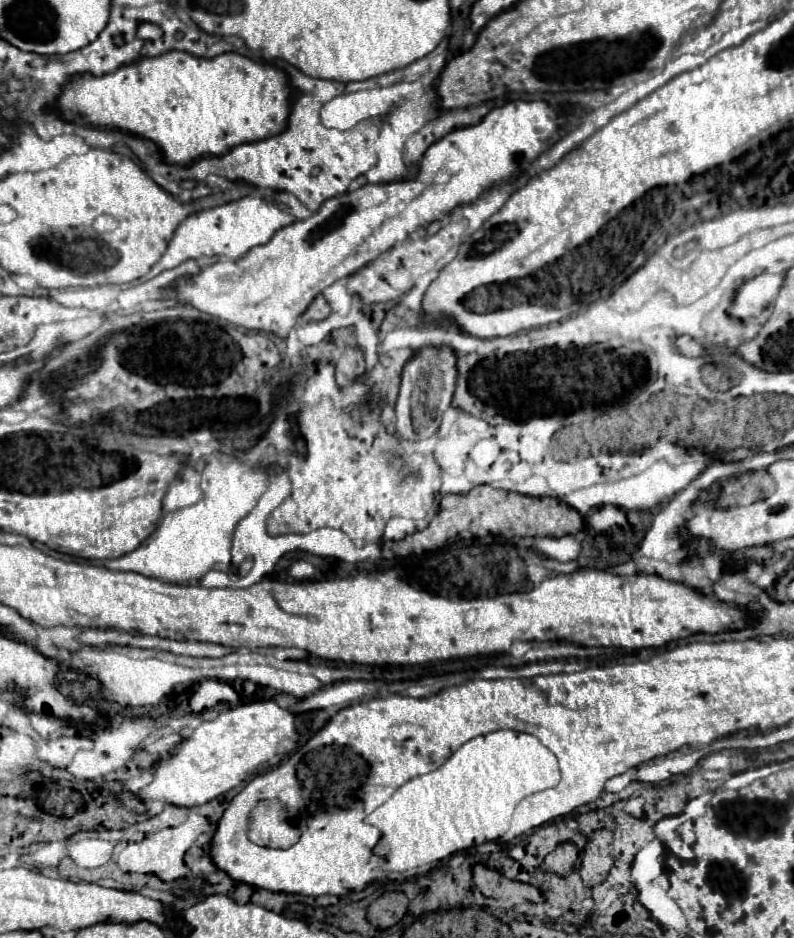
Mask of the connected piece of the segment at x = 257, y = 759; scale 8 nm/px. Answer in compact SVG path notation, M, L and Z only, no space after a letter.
M257 701L249 705L237 705L233 709L227 709L217 715L213 721L203 721L189 739L183 739L177 743L177 749L161 759L153 769L153 781L145 785L139 791L141 801L165 801L169 805L177 807L197 807L203 803L213 801L215 797L231 791L239 783L251 779L257 771L267 769L271 765L277 765L283 755L291 753L297 747L299 739L299 729L295 723L295 715L291 715L287 709L281 709L273 701Z

